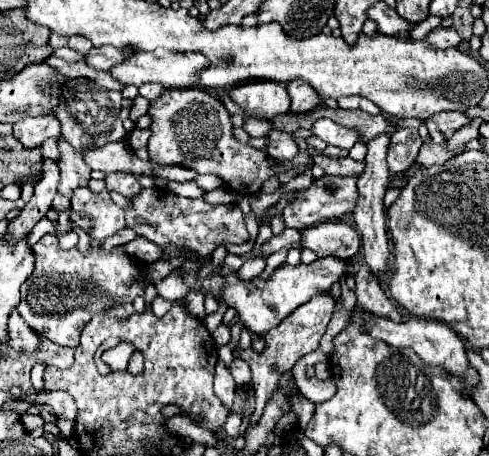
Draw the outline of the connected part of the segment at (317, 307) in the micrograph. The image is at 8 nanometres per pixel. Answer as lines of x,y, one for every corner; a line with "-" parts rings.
328,295
312,297
308,303
300,305
296,311
292,311
280,325
276,325
274,329
270,329
268,333
262,335
262,339
266,343
262,353
256,353
252,349
244,349
240,353
240,357
252,369
252,385
254,385
254,397
256,397
256,409
250,415
250,425
256,423
256,419
260,419
260,415
264,411
264,403
268,403
268,395
272,395
272,391
278,387
280,377
286,371
292,371
294,363
300,357
304,357
304,355
308,355
308,353
318,349
320,337
326,333
326,325
328,325
328,321
332,317
334,305
336,305
336,301
332,297
328,297

